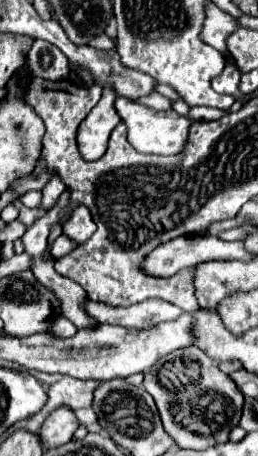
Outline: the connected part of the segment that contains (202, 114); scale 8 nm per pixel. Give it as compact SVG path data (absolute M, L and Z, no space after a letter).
M196 106L190 110L190 120L218 120L226 114L228 110L218 110L218 108L208 108L208 106Z

